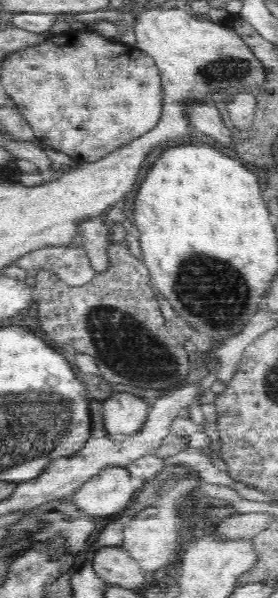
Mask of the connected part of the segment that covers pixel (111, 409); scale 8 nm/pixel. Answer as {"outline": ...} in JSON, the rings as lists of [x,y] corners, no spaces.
{"outline":[[[127,392],[112,393],[107,399],[101,399],[101,402],[101,426],[110,436],[137,434],[146,423],[150,412],[148,403]]]}

